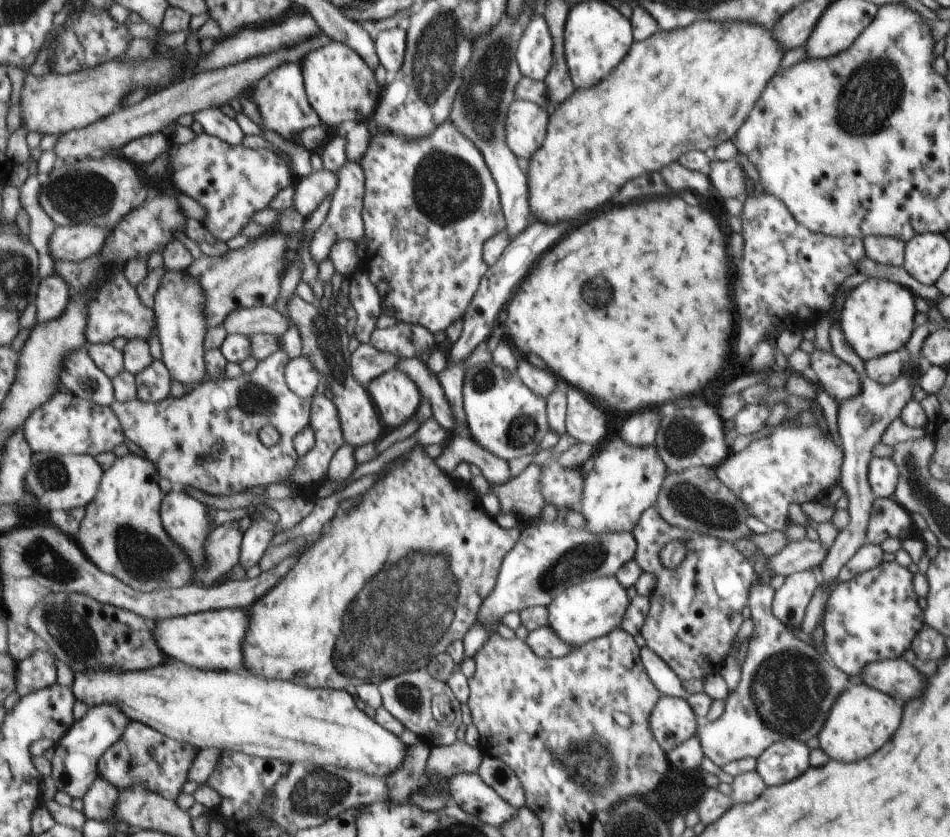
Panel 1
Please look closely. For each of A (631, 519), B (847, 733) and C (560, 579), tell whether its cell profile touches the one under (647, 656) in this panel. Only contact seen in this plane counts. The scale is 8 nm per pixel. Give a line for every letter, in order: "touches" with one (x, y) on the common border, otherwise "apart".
A: apart
B: apart
C: apart

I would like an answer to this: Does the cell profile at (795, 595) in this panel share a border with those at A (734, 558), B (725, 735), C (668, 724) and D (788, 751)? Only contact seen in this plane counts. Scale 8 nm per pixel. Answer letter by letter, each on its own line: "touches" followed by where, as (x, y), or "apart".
A: apart
B: touches (772, 613)
C: apart
D: apart

